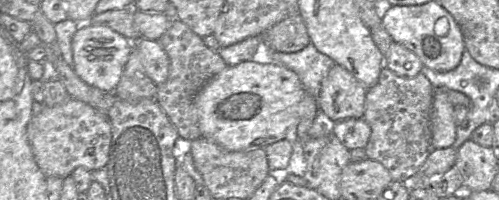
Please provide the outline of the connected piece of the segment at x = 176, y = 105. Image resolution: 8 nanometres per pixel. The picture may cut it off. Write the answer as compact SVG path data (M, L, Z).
M172 19L167 31L158 40L170 60L167 80L158 85L157 102L177 129L180 138L189 141L202 137L195 107L203 86L227 67L218 51L207 47L202 37L178 19Z

